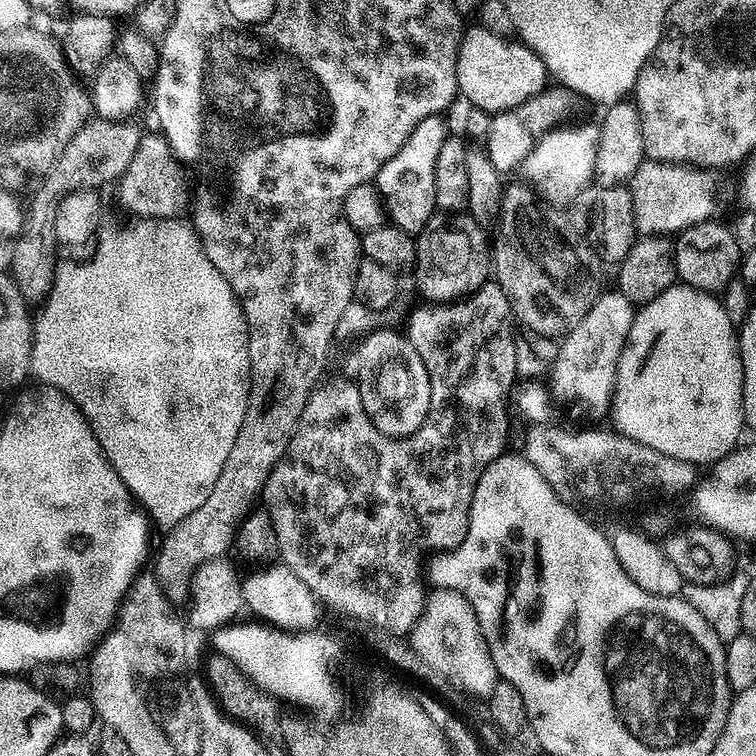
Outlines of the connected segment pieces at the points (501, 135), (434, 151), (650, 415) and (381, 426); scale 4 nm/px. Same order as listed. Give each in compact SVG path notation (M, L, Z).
M546 86L534 98L522 102L522 106L498 112L492 116L490 130L486 137L486 151L490 162L494 162L494 170L501 174L515 173L530 150L547 132L567 125L576 108L578 96L576 92L565 86Z
M443 115L431 116L422 122L406 138L402 150L394 154L376 175L375 185L384 198L387 215L397 228L413 234L419 234L429 227L432 215L438 212L434 194L434 174L438 166L438 154L442 144L450 135L450 124Z
M677 282L650 303L639 305L616 363L611 420L611 427L620 435L634 438L634 442L642 442L658 454L670 454L670 458L697 466L717 464L741 443L744 407L738 336L726 318L723 303L713 293Z
M373 329L362 339L356 354L358 378L357 397L361 411L365 412L380 433L392 439L408 437L426 420L430 408L430 376L423 365L422 356L405 333L394 330Z

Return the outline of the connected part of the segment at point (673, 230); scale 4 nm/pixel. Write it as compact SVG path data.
M645 159L643 164L628 180L626 185L632 199L632 218L640 236L667 236L679 234L684 229L701 224L709 219L712 212L712 184L708 181L709 173L691 166L666 164L657 160Z

